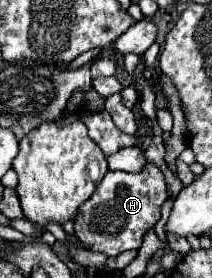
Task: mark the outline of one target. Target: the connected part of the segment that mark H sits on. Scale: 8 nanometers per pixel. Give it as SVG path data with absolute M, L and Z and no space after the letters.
M146 164L146 170L140 174L108 170L96 192L84 202L84 206L80 206L80 214L74 218L76 238L86 248L108 256L136 250L142 246L144 234L160 220L160 206L166 198L168 186L164 174L154 164Z

